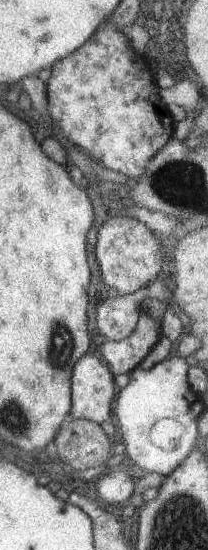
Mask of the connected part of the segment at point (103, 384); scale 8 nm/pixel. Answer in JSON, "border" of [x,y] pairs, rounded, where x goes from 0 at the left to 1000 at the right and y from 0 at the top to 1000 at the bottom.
{"border":[[[409,644],[351,669],[332,760],[413,762],[476,773],[548,764],[567,718],[548,687],[486,651]]]}

